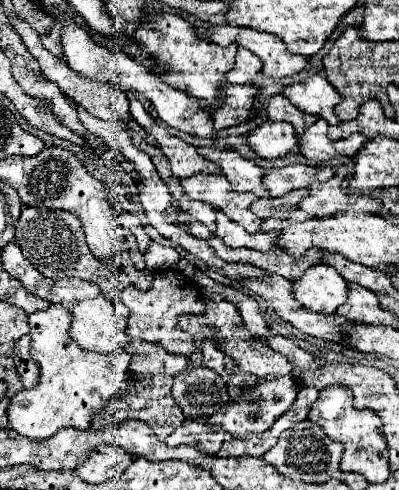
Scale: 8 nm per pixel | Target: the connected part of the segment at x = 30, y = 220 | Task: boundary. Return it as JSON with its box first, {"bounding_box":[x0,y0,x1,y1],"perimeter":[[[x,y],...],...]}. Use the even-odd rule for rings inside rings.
{"bounding_box":[16,206,112,296],"perimeter":[[[26,206],[16,222],[16,244],[46,278],[82,278],[86,282],[98,284],[102,292],[110,296],[112,272],[92,256],[90,248],[84,242],[84,232],[78,216],[66,210],[40,210]]]}

